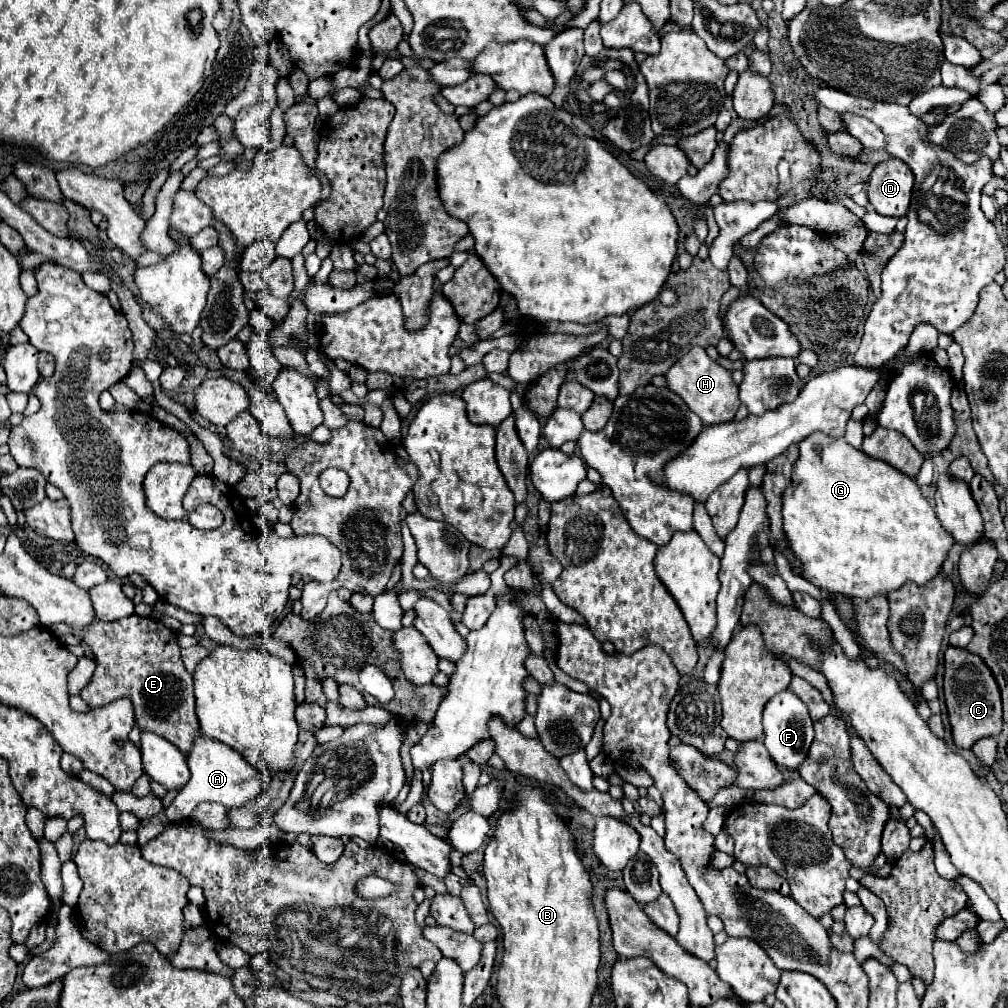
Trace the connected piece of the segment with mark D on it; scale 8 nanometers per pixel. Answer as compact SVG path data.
M901 159L879 163L869 177L871 207L883 215L903 217L911 205L915 177Z

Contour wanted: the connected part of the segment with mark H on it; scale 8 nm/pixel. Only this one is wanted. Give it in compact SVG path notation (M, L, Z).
M693 347L687 355L683 355L669 371L667 371L667 383L669 389L681 395L681 399L695 411L703 425L717 425L731 421L739 409L739 397L737 397L737 383L733 381L733 373L721 367L717 361L713 361L703 347Z

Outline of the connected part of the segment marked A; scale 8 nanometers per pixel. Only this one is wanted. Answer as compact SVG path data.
M199 737L195 741L195 747L187 757L187 763L193 779L179 791L179 795L167 807L167 817L173 823L185 821L191 815L191 811L203 801L215 801L225 805L227 809L241 809L249 801L255 801L261 795L263 787L271 783L265 771L261 771L257 765L247 763L243 755L237 755L231 747L223 747L223 743L209 737Z

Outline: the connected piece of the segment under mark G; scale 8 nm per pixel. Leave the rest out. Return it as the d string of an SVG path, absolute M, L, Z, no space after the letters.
M809 435L799 443L799 449L801 455L795 463L793 485L783 495L783 529L791 551L803 565L803 577L807 581L823 591L873 599L877 595L889 595L905 581L923 585L941 573L955 539L941 527L931 503L921 495L915 477L903 475L889 463L865 455L845 439Z

